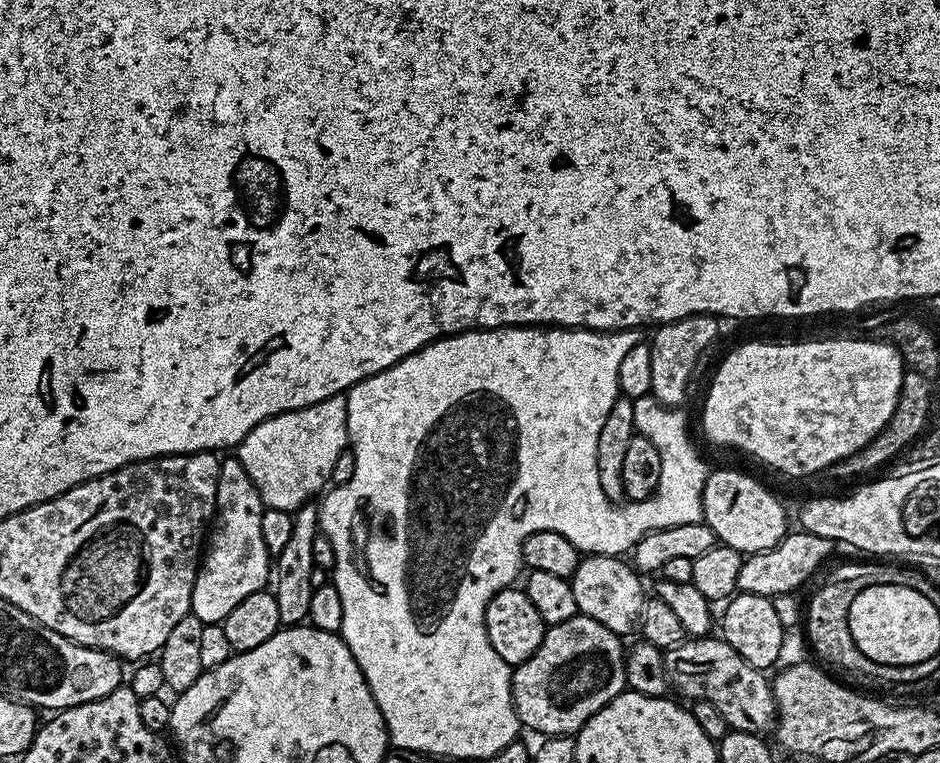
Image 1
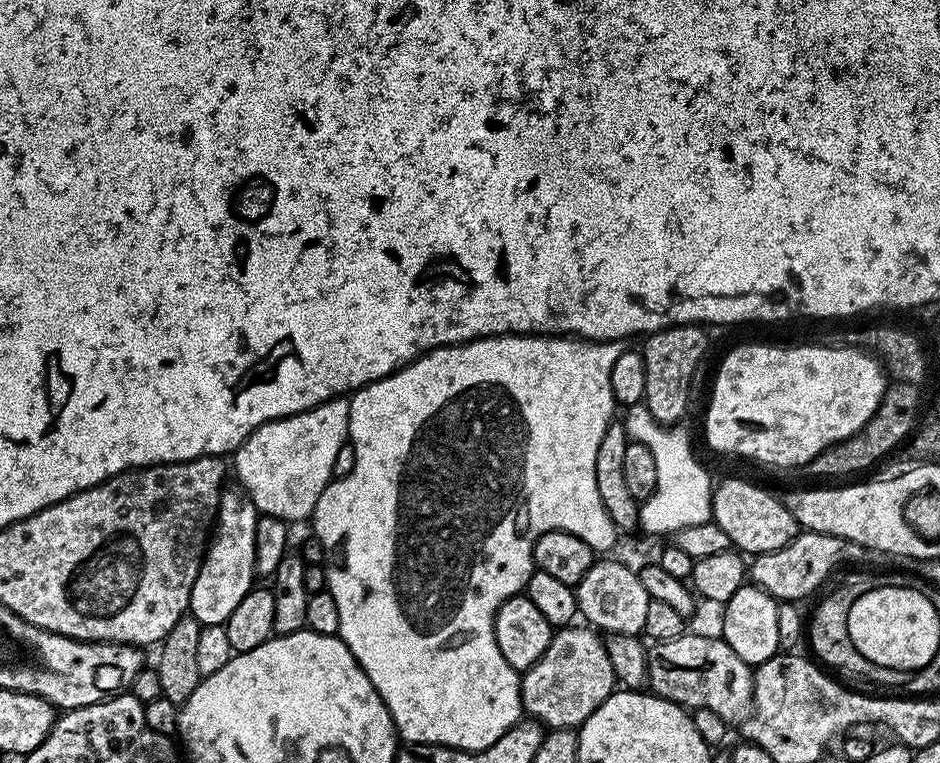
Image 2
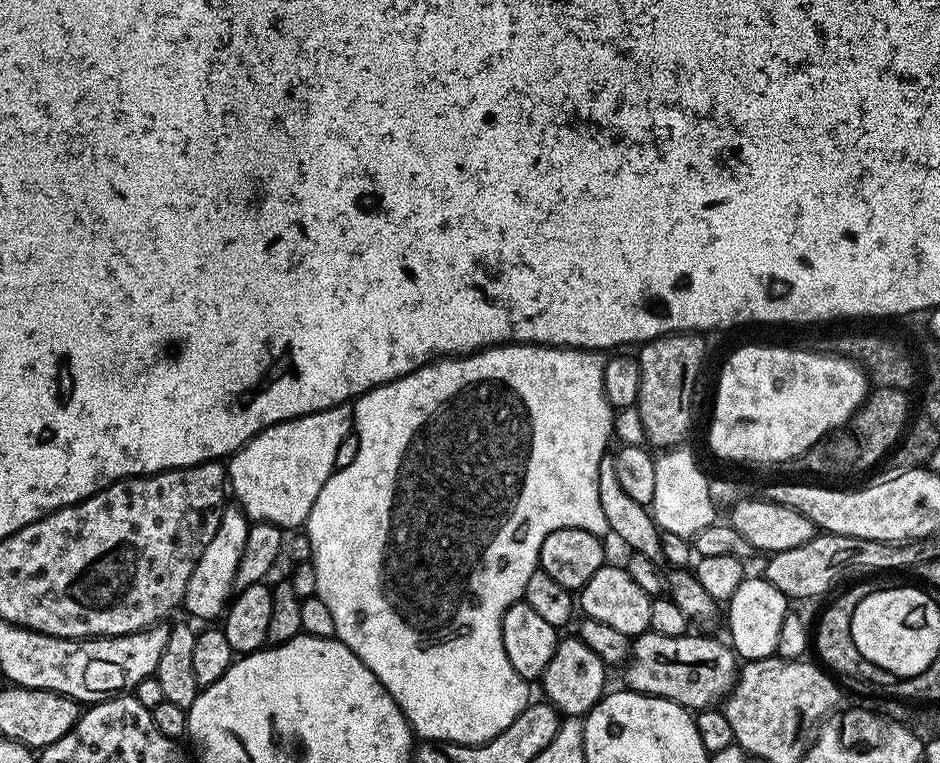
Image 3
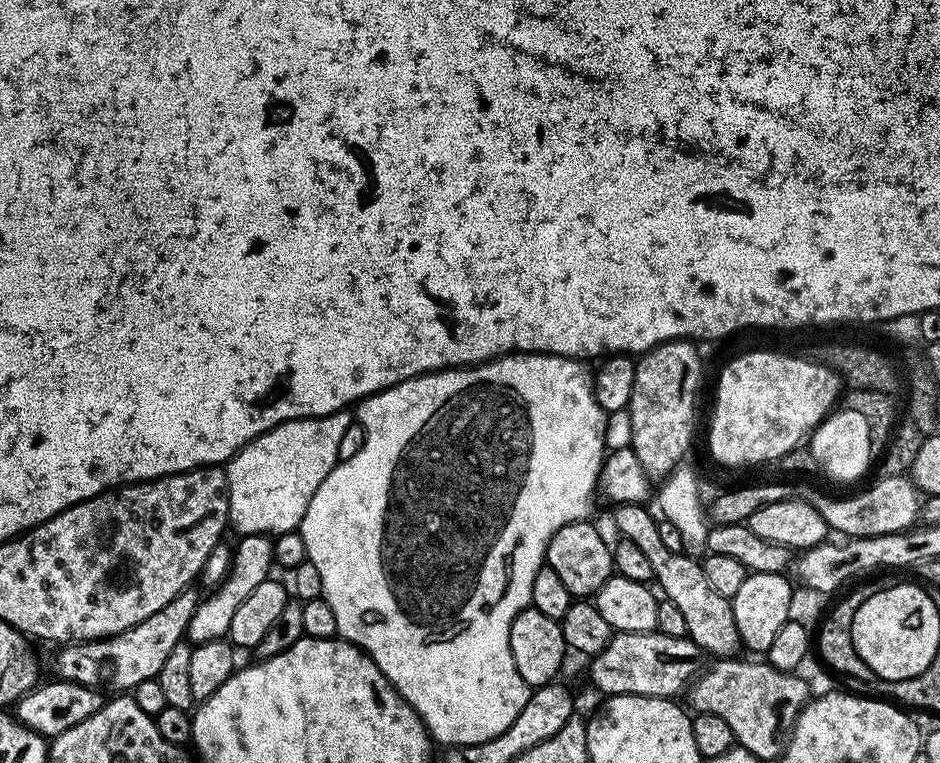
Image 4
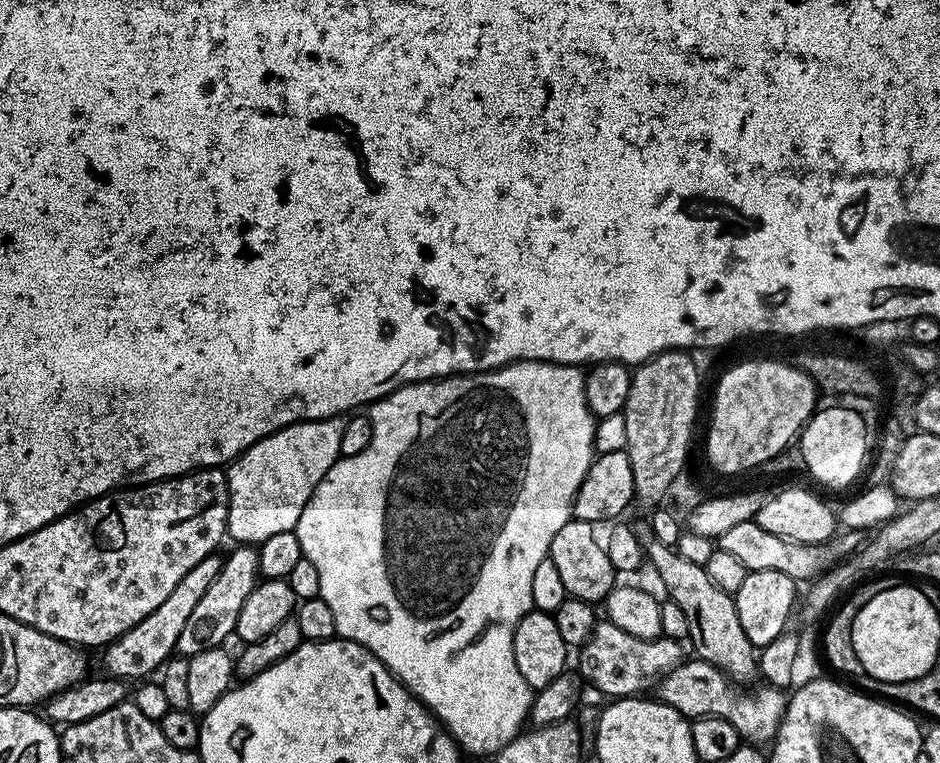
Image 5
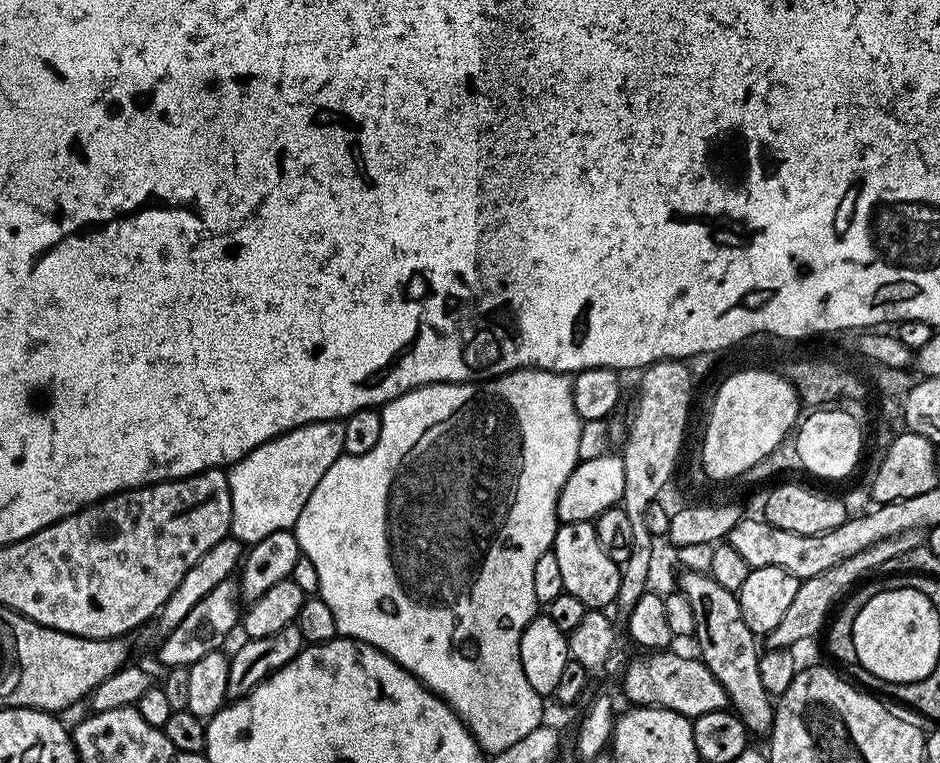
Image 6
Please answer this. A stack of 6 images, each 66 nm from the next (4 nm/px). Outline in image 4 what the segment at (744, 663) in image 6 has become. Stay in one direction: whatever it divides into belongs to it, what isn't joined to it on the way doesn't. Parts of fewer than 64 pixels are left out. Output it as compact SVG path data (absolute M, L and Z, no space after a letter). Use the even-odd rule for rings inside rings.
M618 504L615 505L612 520L616 523L619 535L625 540L634 542L652 567L655 583L660 583L659 591L663 599L674 602L682 618L686 618L686 630L688 639L692 640L702 651L712 658L732 658L741 651L740 635L738 626L734 622L734 610L732 602L722 598L706 578L706 570L703 563L695 556L689 556L687 551L675 552L666 550L662 538L658 534L657 517L652 517L647 512L644 504Z

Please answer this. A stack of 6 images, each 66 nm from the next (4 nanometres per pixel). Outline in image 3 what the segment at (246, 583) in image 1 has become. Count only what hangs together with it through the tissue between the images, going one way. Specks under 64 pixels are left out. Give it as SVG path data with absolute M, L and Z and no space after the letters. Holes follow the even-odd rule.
M238 506L225 507L222 518L218 522L218 530L214 530L214 538L210 538L210 546L202 550L202 558L194 566L194 574L190 574L190 582L186 586L182 604L192 616L200 620L212 620L227 609L237 587L237 574L240 566L240 553L246 546L249 519Z

